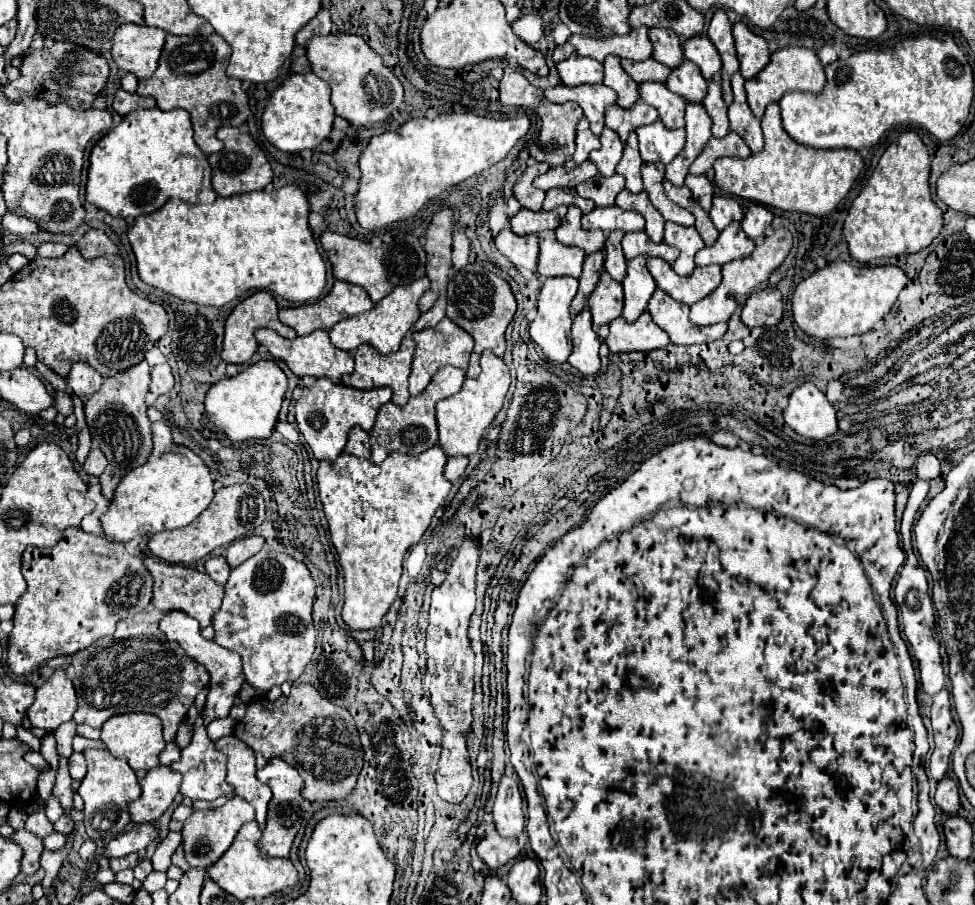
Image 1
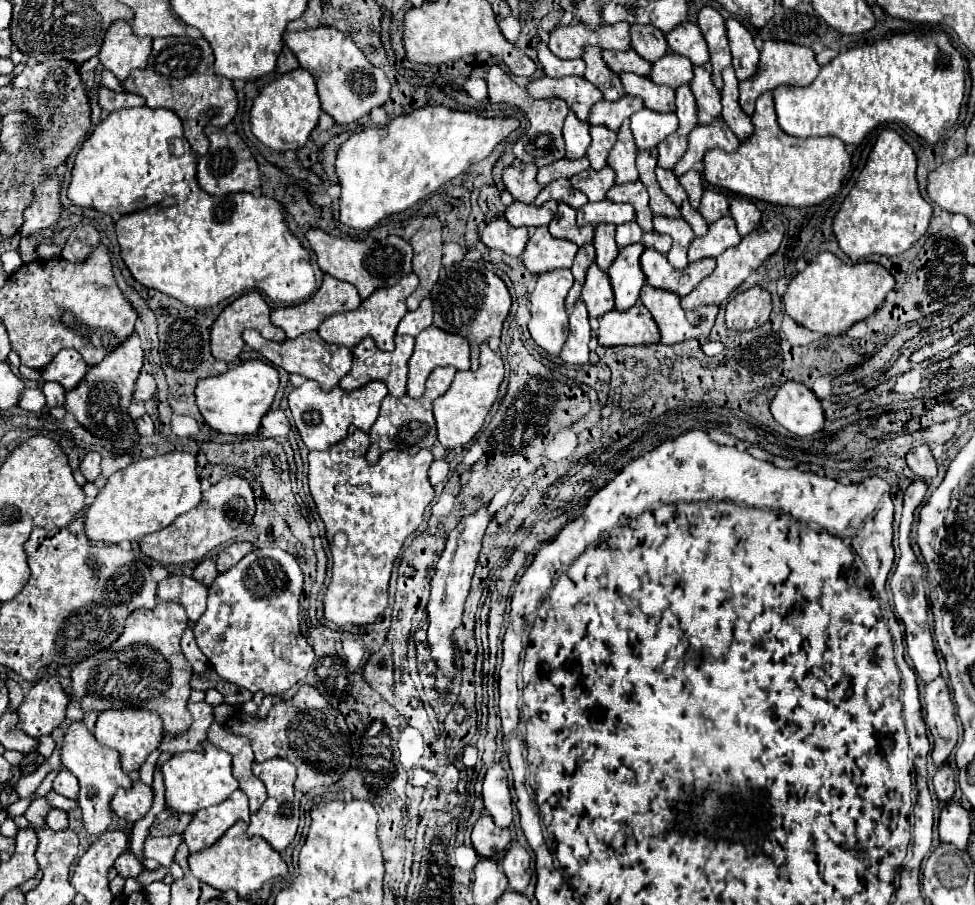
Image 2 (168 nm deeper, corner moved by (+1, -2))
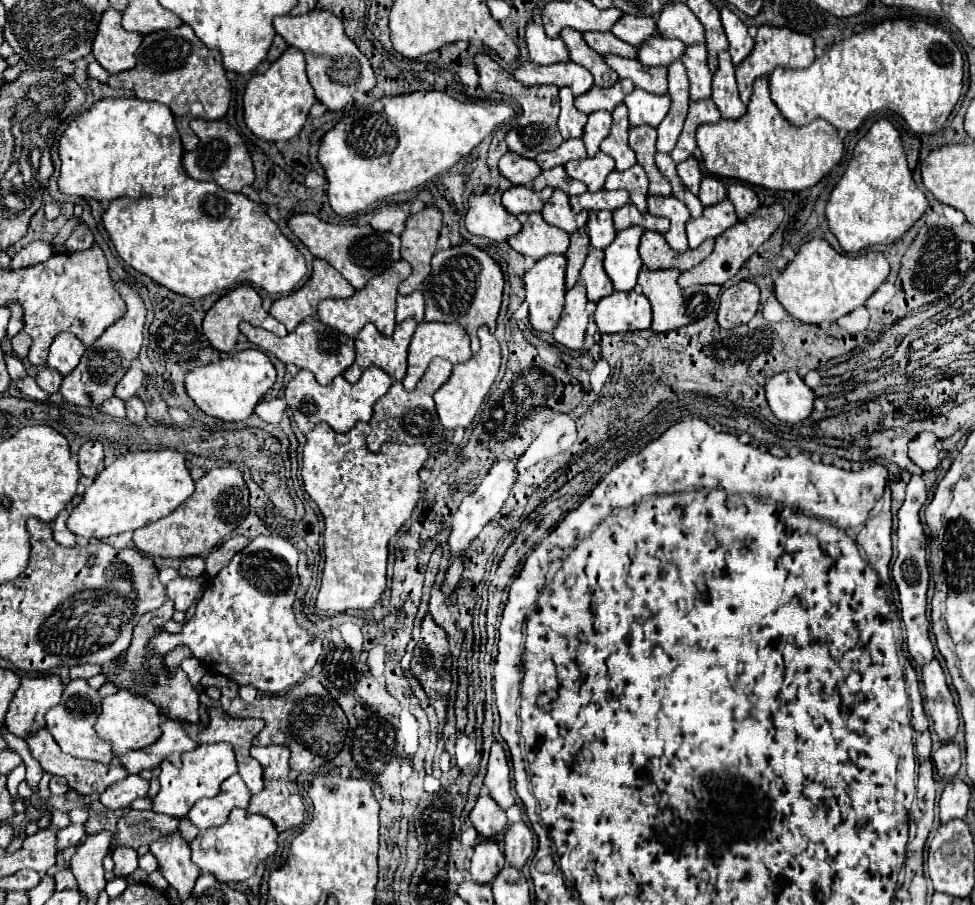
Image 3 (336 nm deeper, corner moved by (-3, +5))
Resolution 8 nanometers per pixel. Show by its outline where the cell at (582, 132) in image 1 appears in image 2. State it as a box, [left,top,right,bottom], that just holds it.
[563,110,591,158]

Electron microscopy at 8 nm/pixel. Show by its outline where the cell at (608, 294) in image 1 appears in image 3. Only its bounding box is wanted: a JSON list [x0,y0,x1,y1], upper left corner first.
[581,249,613,303]

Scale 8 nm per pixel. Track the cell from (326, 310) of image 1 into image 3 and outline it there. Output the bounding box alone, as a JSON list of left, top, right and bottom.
[269,259,355,331]

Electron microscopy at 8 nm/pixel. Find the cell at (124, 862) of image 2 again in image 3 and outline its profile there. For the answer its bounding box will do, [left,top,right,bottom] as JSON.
[113,847,137,877]

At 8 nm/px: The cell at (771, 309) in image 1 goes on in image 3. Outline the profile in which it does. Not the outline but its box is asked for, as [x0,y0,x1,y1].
[717,281,759,329]

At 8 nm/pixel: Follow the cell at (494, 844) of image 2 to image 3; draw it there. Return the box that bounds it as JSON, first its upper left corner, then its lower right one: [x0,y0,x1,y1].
[469,791,507,839]

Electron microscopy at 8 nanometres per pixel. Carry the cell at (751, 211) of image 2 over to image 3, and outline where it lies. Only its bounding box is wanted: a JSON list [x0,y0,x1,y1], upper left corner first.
[727,183,759,221]

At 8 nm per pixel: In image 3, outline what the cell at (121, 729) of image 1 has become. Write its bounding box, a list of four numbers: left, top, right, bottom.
[95,689,161,753]

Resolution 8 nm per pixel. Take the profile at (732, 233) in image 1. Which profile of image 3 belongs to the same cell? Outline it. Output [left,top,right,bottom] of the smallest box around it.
[687,201,739,249]

